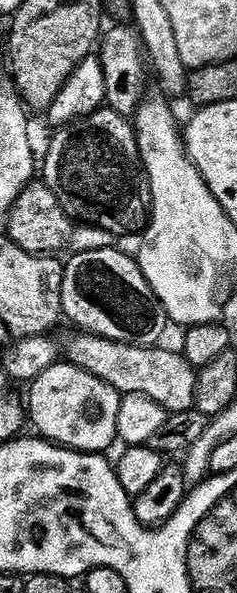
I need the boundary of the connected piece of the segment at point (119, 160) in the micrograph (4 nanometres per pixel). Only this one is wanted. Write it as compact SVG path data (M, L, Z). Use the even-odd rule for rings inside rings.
M103 107L67 125L57 126L53 132L46 145L46 154L40 157L40 177L52 195L56 195L62 210L75 222L94 225L115 235L145 230L150 215L150 184L136 147L131 118Z

